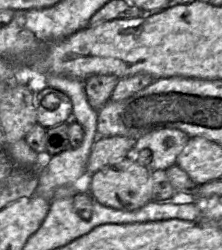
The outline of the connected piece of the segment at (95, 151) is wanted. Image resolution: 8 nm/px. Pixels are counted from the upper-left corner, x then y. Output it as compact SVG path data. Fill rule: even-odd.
M124 136L98 137L93 144L86 170L94 174L103 167L133 154L136 139Z

